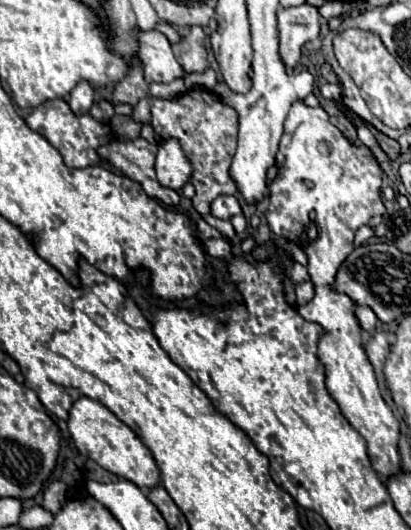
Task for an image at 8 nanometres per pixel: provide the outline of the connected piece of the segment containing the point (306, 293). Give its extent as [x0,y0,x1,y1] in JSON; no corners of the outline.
[295,281,313,305]

